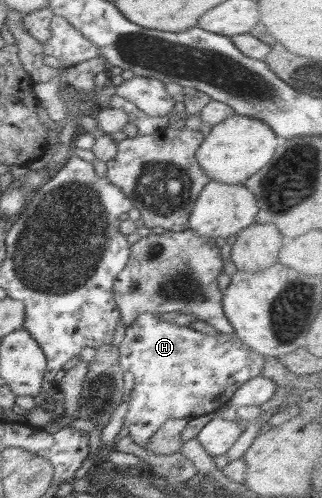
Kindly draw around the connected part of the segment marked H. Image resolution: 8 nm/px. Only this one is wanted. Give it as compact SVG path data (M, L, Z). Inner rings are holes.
M141 313L137 321L126 327L121 345L119 363L122 369L133 373L134 385L130 392L129 409L123 419L123 426L129 429L133 441L147 449L151 436L171 419L187 419L188 421L214 413L229 405L235 390L251 378L261 376L265 357L254 353L234 334L219 334L215 337L205 335L191 329L191 326L179 326L172 322L161 321L155 313Z

